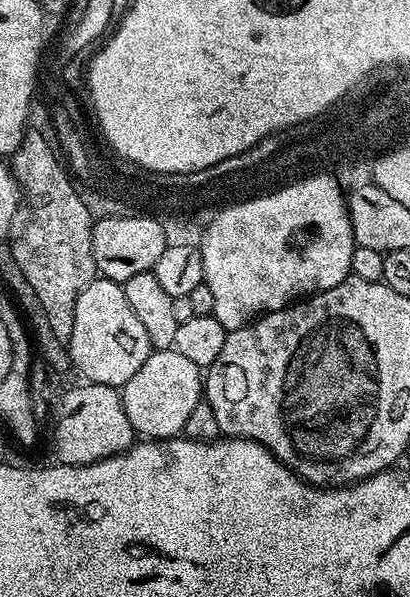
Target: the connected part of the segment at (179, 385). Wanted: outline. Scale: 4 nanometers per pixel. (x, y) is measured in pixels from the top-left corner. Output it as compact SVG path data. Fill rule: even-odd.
M175 349L153 350L152 354L146 357L146 361L142 361L142 369L138 369L138 373L134 373L134 377L130 377L130 381L126 381L126 385L119 388L119 393L126 409L126 417L130 417L130 425L136 430L137 436L148 441L175 439L183 432L194 405L202 402L202 368L194 365L194 361L182 357L182 353Z

